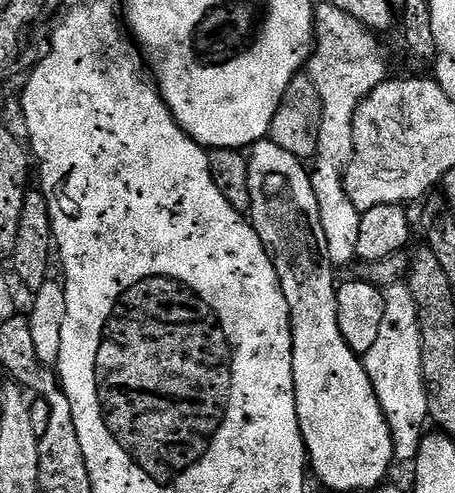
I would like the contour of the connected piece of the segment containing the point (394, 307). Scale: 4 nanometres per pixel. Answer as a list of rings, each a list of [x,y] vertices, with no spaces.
[[[405,282],[390,284],[383,292],[385,313],[379,338],[371,350],[363,353],[363,363],[381,403],[383,414],[393,435],[393,454],[398,461],[412,461],[416,457],[422,436],[426,435],[429,407],[423,382],[421,357],[421,327],[417,317],[415,298],[411,298]]]

